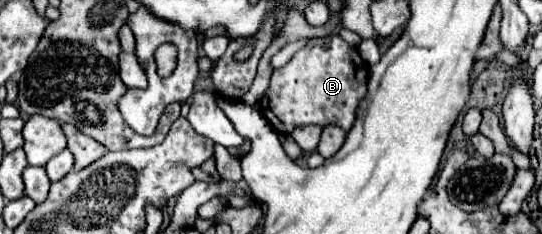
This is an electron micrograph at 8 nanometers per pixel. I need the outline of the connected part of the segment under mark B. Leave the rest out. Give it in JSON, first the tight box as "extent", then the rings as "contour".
{"extent":[259,35,369,133],"contour":[[[339,35],[311,39],[285,67],[271,73],[269,89],[265,91],[259,109],[279,133],[291,133],[295,127],[309,123],[321,127],[337,125],[349,131],[355,121],[357,103],[367,91],[367,71],[369,69],[357,49],[349,47]]]}

